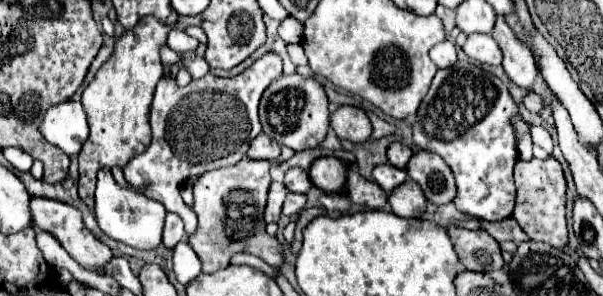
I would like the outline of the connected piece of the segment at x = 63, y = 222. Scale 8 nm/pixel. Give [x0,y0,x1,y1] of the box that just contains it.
[30,198,112,270]

